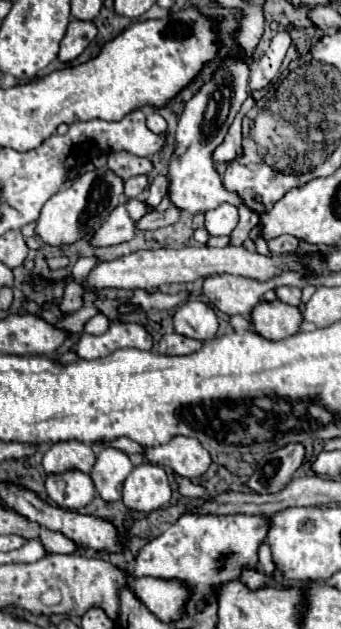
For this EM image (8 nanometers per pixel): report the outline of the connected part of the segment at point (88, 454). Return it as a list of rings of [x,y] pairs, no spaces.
[[[60,441],[46,451],[42,465],[44,465],[46,475],[64,473],[70,469],[90,473],[94,461],[96,461],[96,455],[86,443],[82,443],[82,441]]]

